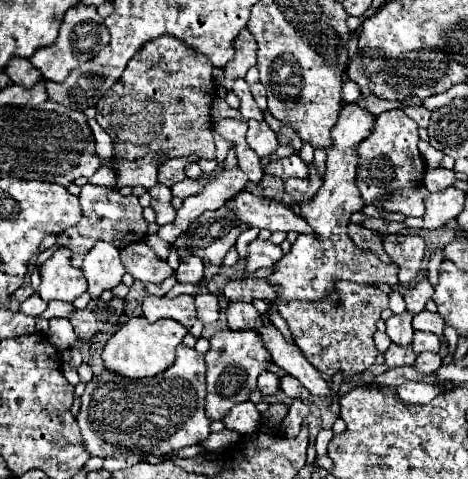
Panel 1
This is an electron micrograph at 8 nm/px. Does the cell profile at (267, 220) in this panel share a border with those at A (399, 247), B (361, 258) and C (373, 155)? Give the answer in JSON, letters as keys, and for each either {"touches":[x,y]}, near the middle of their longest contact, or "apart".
{"A":"apart","B":{"touches":[309,225]},"C":"apart"}

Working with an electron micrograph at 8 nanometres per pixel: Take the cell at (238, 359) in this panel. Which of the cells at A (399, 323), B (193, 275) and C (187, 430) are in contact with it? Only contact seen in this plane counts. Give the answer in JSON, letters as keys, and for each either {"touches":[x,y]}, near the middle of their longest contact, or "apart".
{"A":"apart","B":"apart","C":{"touches":[206,389]}}

